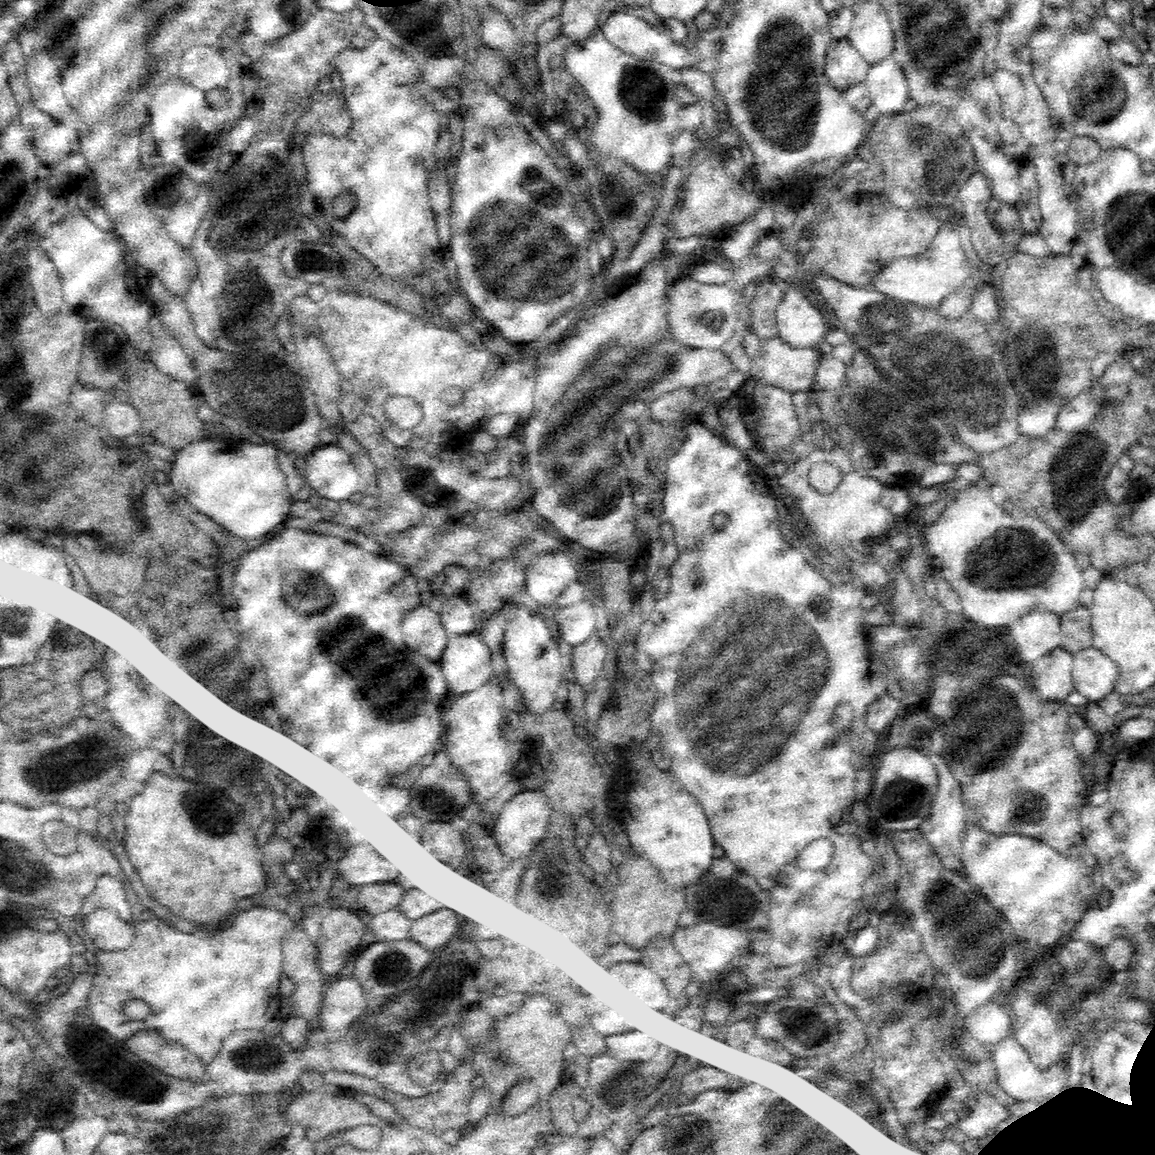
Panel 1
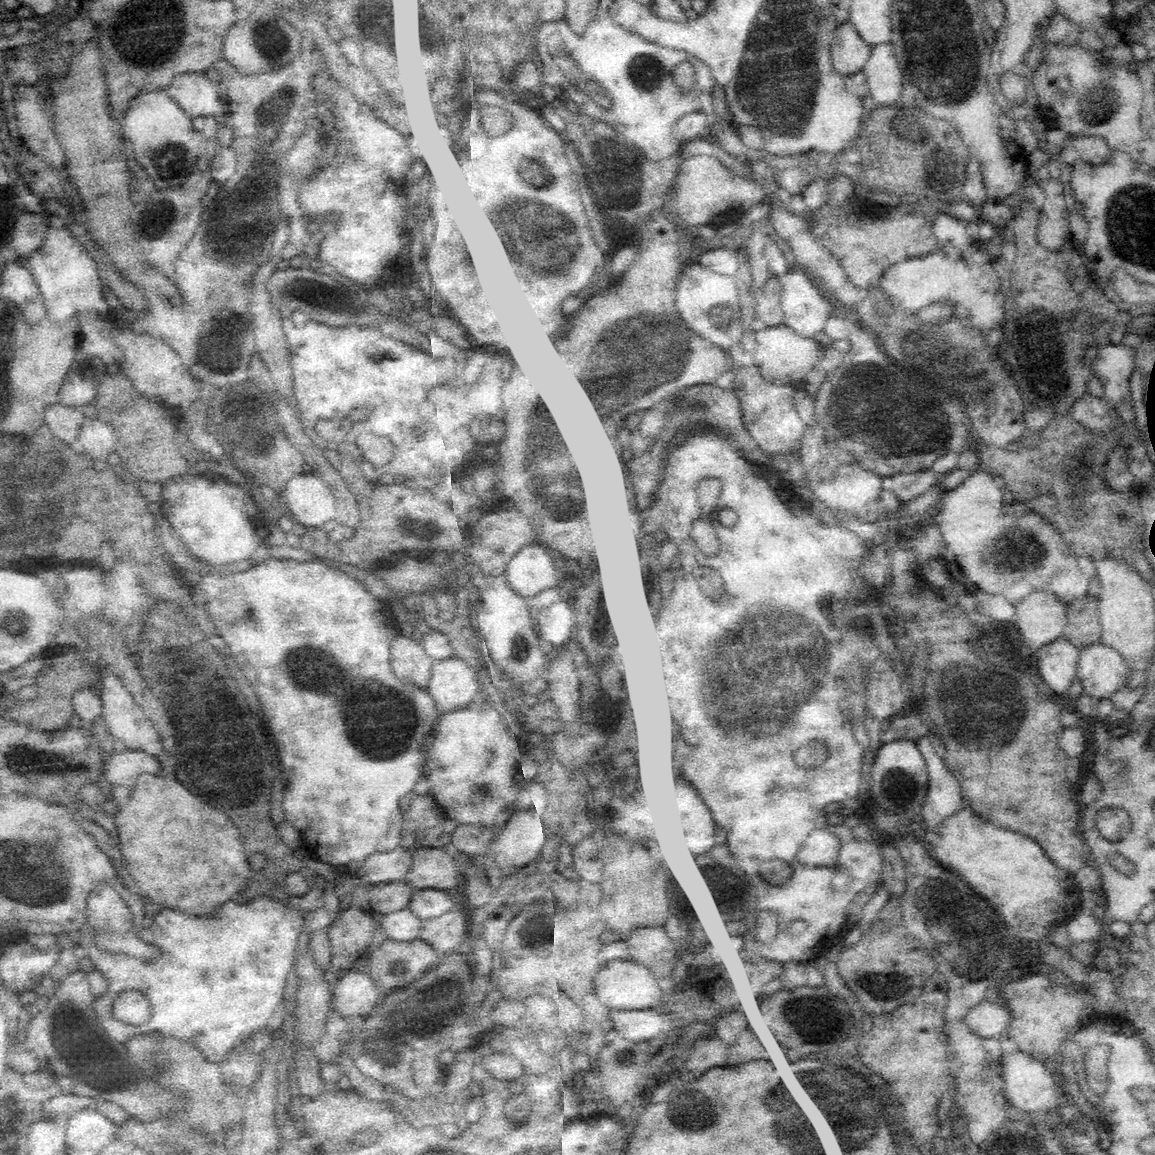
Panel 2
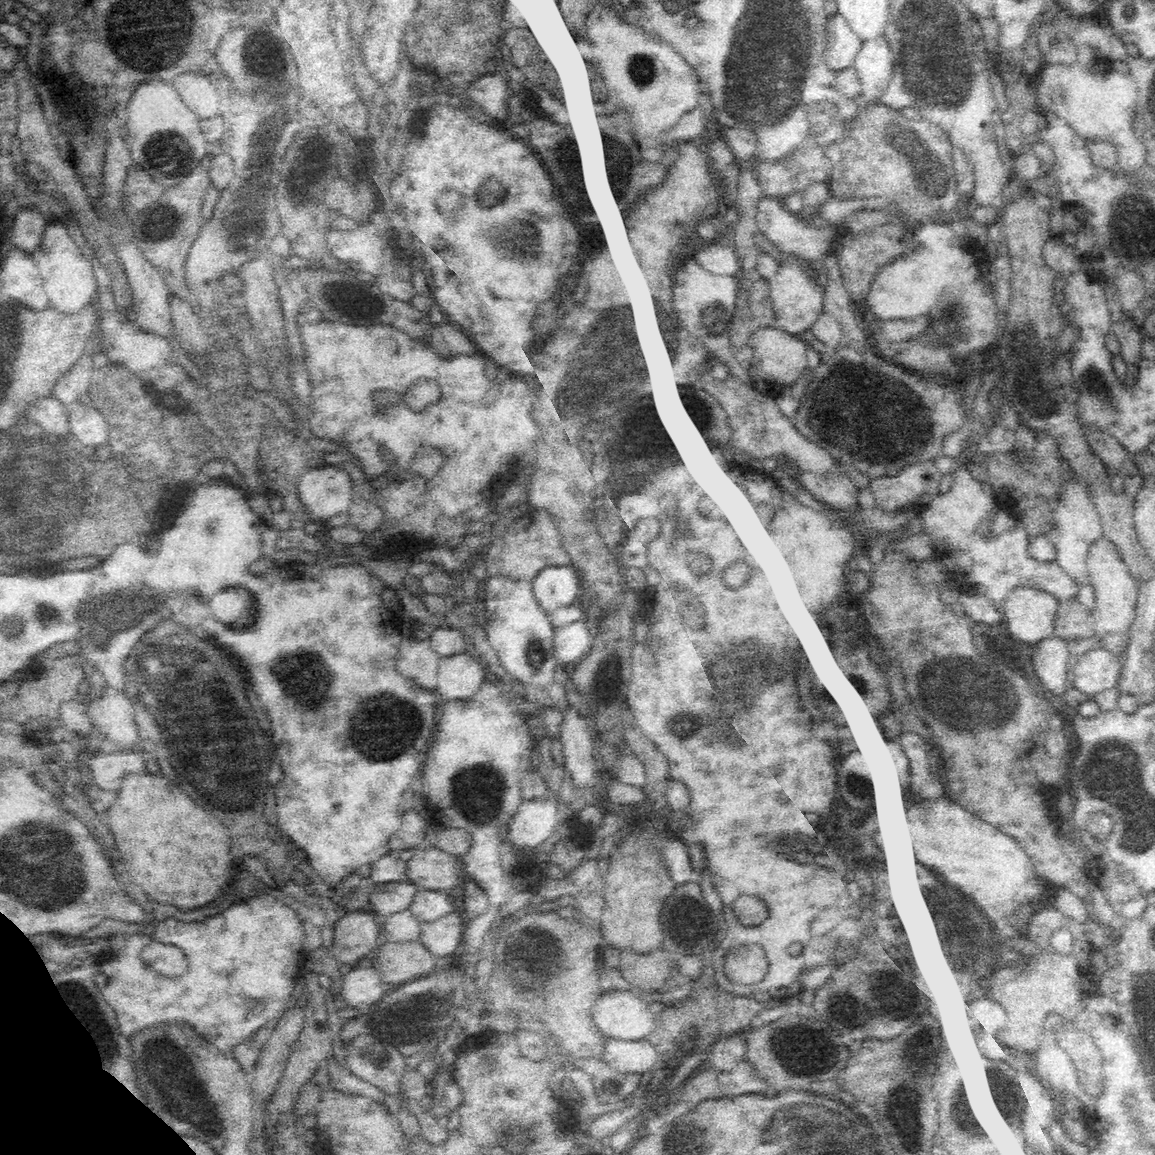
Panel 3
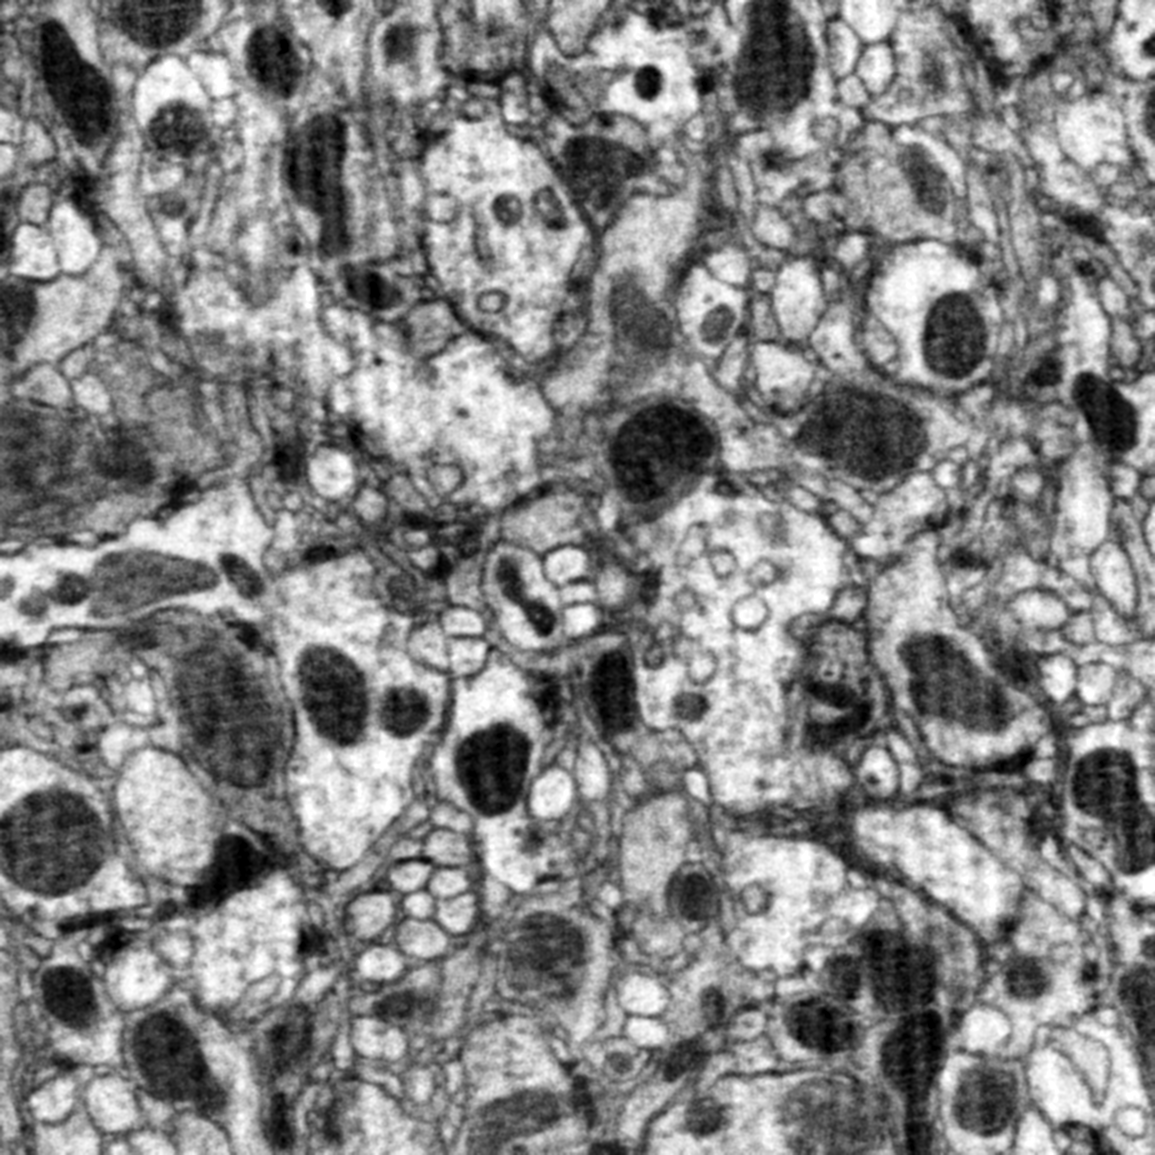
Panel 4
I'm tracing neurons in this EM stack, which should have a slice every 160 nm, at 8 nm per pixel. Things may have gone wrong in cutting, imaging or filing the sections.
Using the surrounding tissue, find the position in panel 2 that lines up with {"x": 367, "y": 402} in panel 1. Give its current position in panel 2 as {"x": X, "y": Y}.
{"x": 344, "y": 432}

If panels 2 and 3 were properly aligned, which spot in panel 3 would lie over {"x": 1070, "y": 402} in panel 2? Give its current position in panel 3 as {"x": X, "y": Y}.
{"x": 1057, "y": 406}

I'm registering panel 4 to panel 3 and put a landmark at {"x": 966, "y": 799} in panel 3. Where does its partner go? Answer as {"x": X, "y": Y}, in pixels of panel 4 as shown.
{"x": 963, "y": 815}

